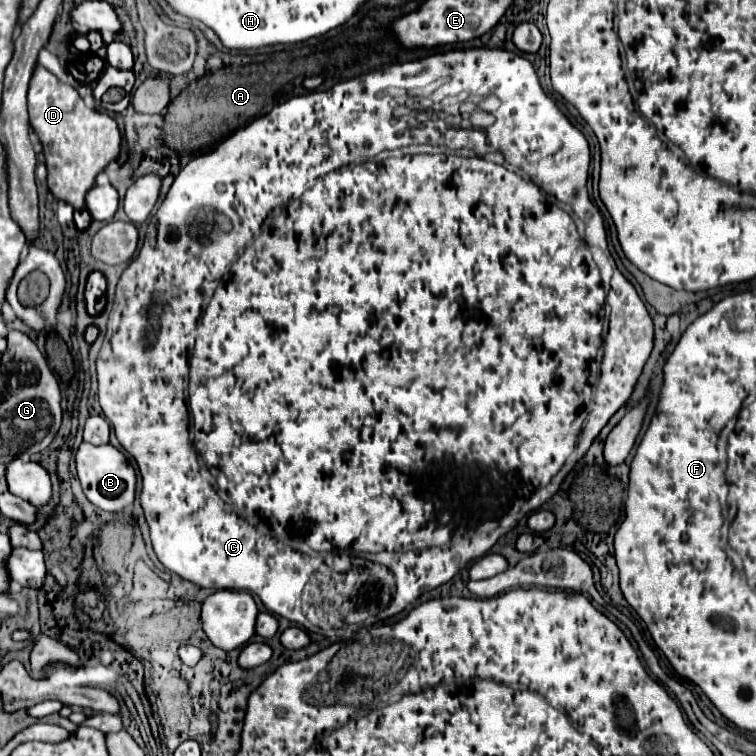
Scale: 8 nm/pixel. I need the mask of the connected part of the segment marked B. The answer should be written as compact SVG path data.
M82 442L80 450L76 454L76 470L78 470L78 478L82 482L84 494L94 506L116 514L116 512L122 512L124 508L134 504L136 472L128 464L126 456L120 450L116 450L112 444L92 446L92 444Z

